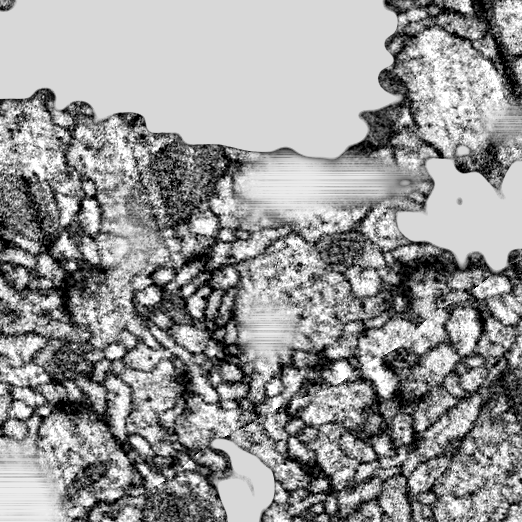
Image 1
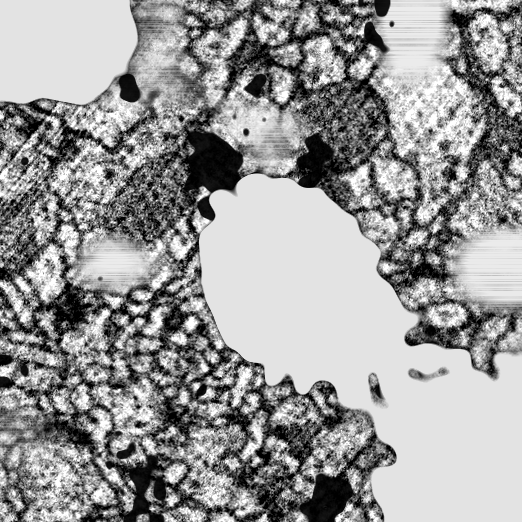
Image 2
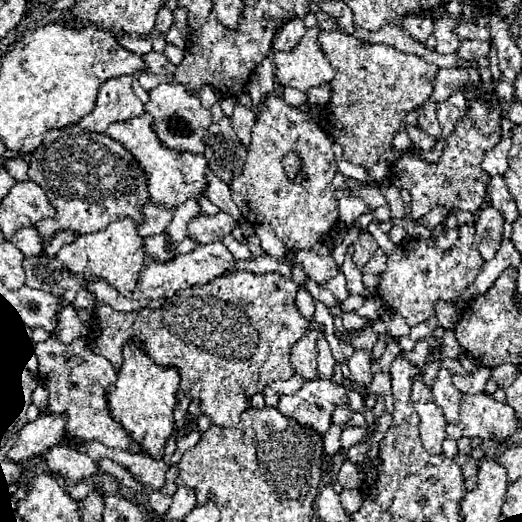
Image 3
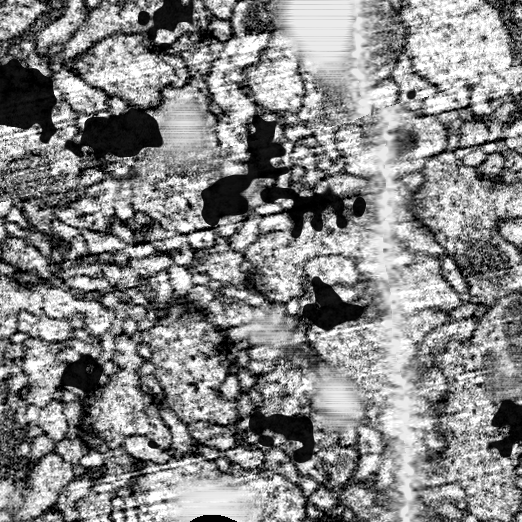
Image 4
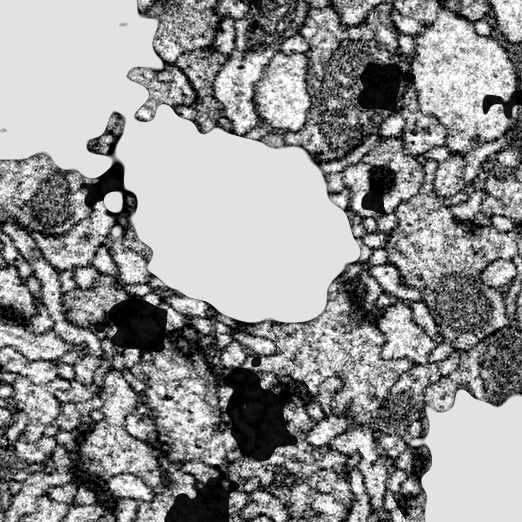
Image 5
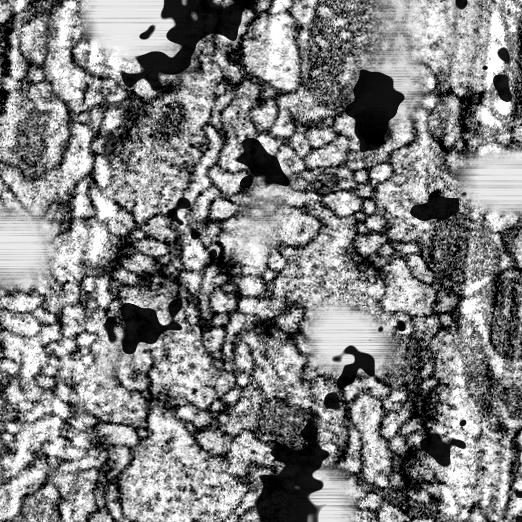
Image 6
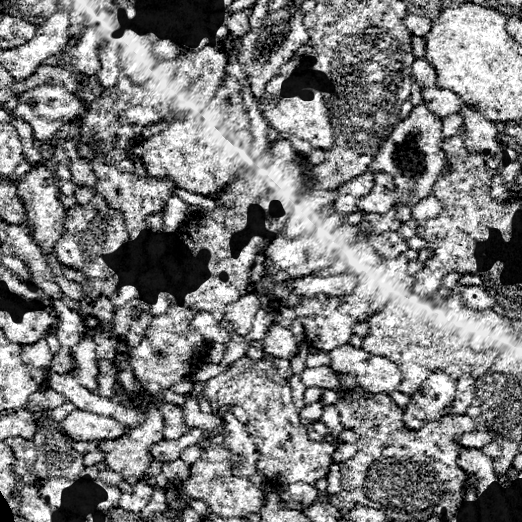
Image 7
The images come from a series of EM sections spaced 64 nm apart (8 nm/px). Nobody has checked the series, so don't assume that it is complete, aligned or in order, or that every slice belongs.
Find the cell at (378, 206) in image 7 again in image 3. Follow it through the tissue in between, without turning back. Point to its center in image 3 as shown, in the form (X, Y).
(217, 191)

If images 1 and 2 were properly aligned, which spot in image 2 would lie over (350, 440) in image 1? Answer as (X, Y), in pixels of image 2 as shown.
(306, 476)

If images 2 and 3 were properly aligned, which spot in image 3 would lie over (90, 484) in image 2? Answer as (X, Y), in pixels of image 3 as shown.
(502, 293)

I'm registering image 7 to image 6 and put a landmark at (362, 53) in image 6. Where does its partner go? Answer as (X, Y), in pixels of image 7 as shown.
(388, 93)

